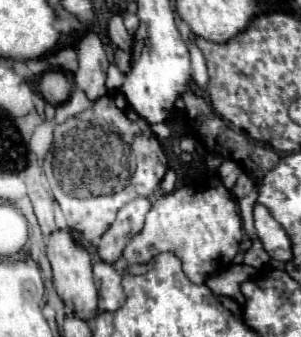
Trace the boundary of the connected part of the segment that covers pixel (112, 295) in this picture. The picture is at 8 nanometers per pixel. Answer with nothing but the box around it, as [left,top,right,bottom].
[94,262,124,312]

